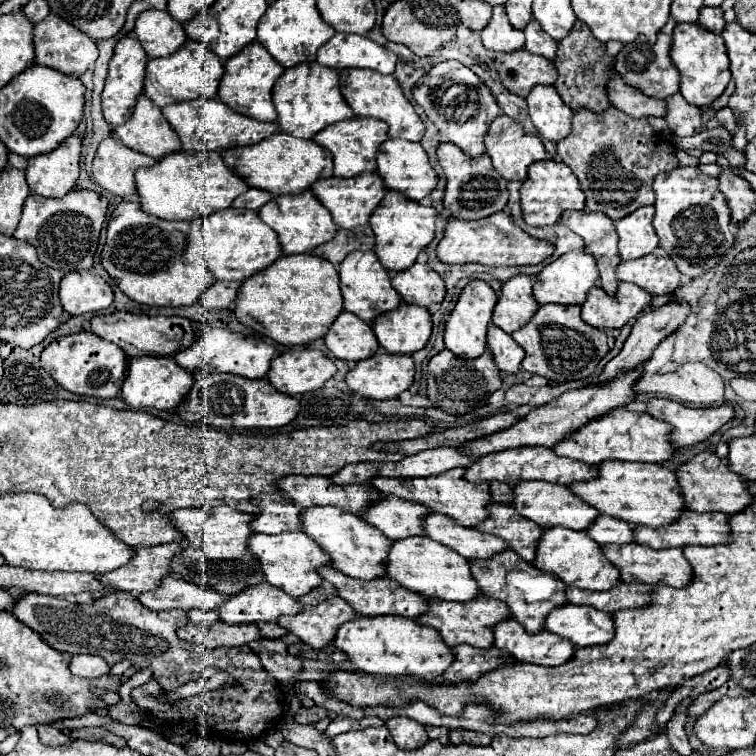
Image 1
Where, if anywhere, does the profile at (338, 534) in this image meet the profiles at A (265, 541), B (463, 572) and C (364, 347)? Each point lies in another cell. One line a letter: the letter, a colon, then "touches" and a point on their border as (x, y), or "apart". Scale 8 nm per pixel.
A: touches (317, 544)
B: touches (385, 558)
C: apart

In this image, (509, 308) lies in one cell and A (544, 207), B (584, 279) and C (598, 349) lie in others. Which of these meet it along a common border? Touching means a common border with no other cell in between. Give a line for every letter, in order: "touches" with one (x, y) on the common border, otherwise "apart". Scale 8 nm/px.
A: apart
B: touches (532, 293)
C: touches (528, 322)

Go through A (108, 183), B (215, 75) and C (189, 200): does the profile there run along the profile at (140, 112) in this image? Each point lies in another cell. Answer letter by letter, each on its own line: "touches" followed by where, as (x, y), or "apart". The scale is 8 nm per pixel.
A: touches (130, 147)
B: touches (151, 100)
C: touches (168, 154)

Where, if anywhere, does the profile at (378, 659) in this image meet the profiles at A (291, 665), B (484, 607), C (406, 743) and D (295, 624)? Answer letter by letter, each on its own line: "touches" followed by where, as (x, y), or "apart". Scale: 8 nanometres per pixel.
A: apart
B: touches (437, 632)
C: apart
D: touches (340, 625)

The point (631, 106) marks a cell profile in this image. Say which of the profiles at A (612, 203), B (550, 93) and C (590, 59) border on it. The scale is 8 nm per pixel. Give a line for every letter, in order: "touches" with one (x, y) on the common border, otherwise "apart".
A: touches (626, 113)
B: apart
C: touches (606, 84)

